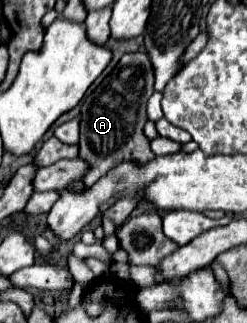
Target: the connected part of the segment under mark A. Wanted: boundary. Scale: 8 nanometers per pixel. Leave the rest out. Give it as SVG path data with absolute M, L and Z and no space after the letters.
M125 53L121 57L121 61L117 63L117 67L113 69L113 73L107 77L105 85L101 87L101 93L91 93L91 99L85 99L81 103L81 113L79 113L79 157L83 157L83 161L87 161L89 169L87 175L83 177L85 185L93 185L95 181L99 181L99 177L103 177L103 173L109 173L111 169L115 169L115 165L123 163L123 161L139 161L141 165L145 161L151 161L155 155L149 149L149 141L143 135L143 125L147 123L147 115L145 115L145 105L149 101L149 97L153 95L153 65L147 57L147 53Z

